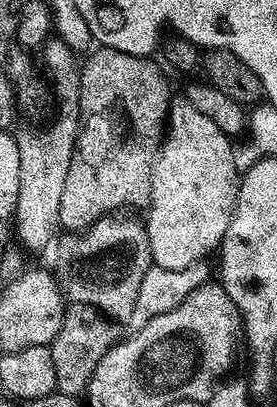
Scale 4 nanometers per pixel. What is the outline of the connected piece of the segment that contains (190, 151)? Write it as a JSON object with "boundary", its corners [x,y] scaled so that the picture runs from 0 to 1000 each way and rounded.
{"boundary":[[[671,246],[621,248],[596,290],[596,337],[585,342],[560,403],[545,410],[545,494],[527,509],[531,558],[523,572],[545,612],[545,639],[581,658],[682,658],[682,649],[729,644],[747,622],[787,617],[827,541],[848,518],[848,494],[863,479],[866,420],[848,403],[848,378],[834,369],[838,342],[805,329],[751,285],[711,275],[697,256]]]}

